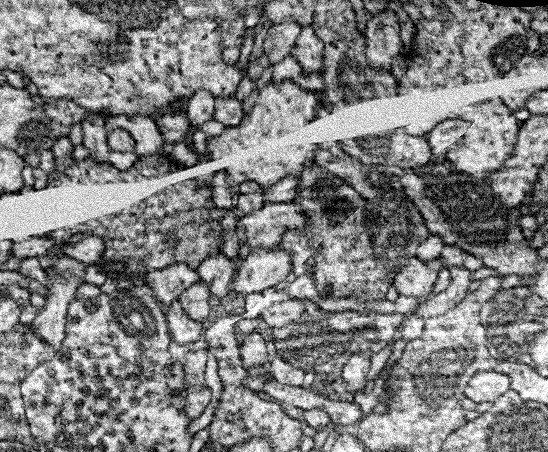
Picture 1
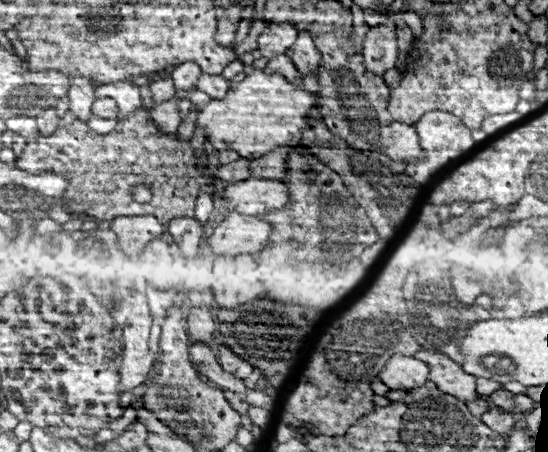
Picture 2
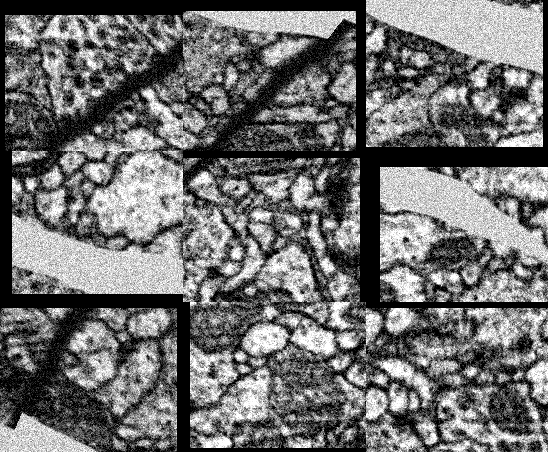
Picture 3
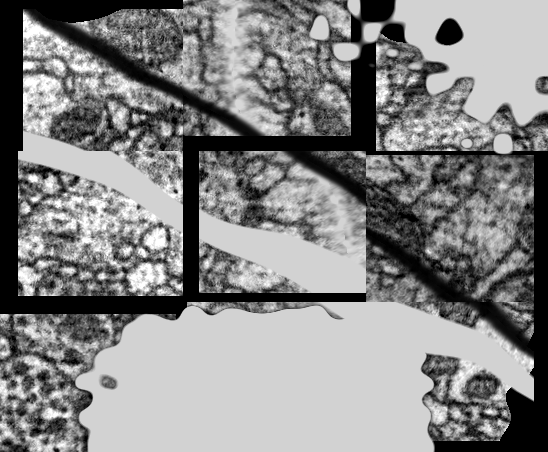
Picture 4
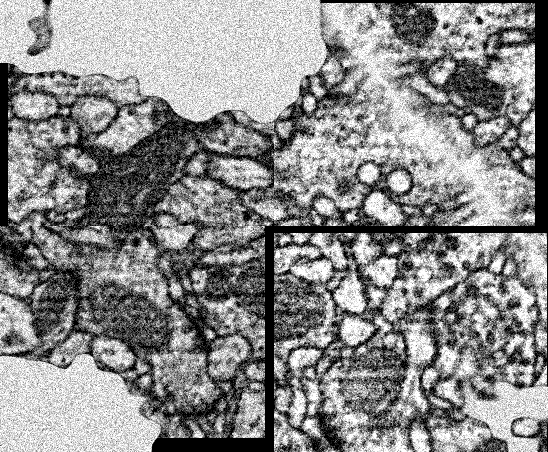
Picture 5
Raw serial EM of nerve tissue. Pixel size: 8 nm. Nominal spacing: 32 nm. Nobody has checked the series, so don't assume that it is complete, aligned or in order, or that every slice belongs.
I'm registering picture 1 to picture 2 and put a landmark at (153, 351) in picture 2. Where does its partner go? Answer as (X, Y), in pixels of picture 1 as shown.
(212, 380)

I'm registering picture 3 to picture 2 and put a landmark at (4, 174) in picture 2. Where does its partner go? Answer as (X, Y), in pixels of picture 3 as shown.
(414, 323)

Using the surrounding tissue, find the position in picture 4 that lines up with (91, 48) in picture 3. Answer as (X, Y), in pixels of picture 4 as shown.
(14, 401)

